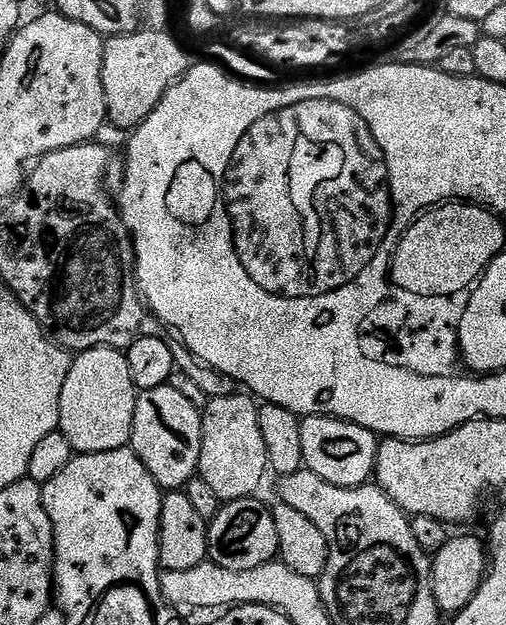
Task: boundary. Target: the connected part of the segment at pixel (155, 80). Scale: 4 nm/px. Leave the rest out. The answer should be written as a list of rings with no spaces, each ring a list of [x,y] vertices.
[[[142,28],[136,33],[111,37],[103,51],[103,99],[107,103],[107,121],[132,131],[147,119],[159,99],[191,67],[189,53],[169,33]]]

